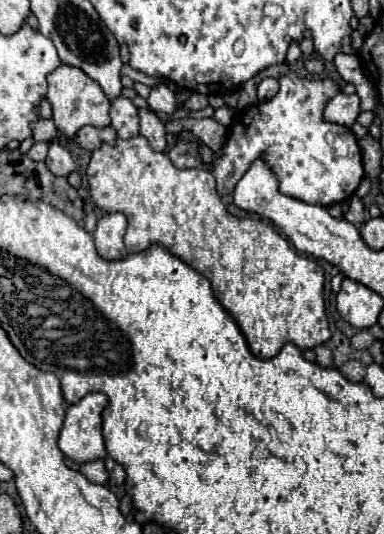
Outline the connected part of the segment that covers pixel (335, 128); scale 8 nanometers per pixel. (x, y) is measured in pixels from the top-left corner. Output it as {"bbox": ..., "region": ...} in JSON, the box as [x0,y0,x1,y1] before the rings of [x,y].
{"bbox":[212,71,364,207],"region":[[[292,71],[280,77],[278,81],[280,81],[280,91],[276,93],[274,99],[258,103],[246,111],[236,111],[234,123],[228,127],[228,133],[226,133],[222,157],[214,161],[214,169],[212,169],[218,183],[218,193],[220,195],[232,193],[234,185],[248,171],[252,161],[258,157],[264,157],[266,163],[274,169],[280,181],[280,191],[284,195],[290,195],[294,199],[300,199],[312,205],[324,205],[324,207],[344,201],[360,185],[364,177],[364,167],[362,167],[362,155],[360,155],[360,147],[354,133],[344,125],[326,123],[322,117],[322,109],[328,103],[328,99],[332,99],[340,91],[338,85],[330,79],[308,81]]]}

